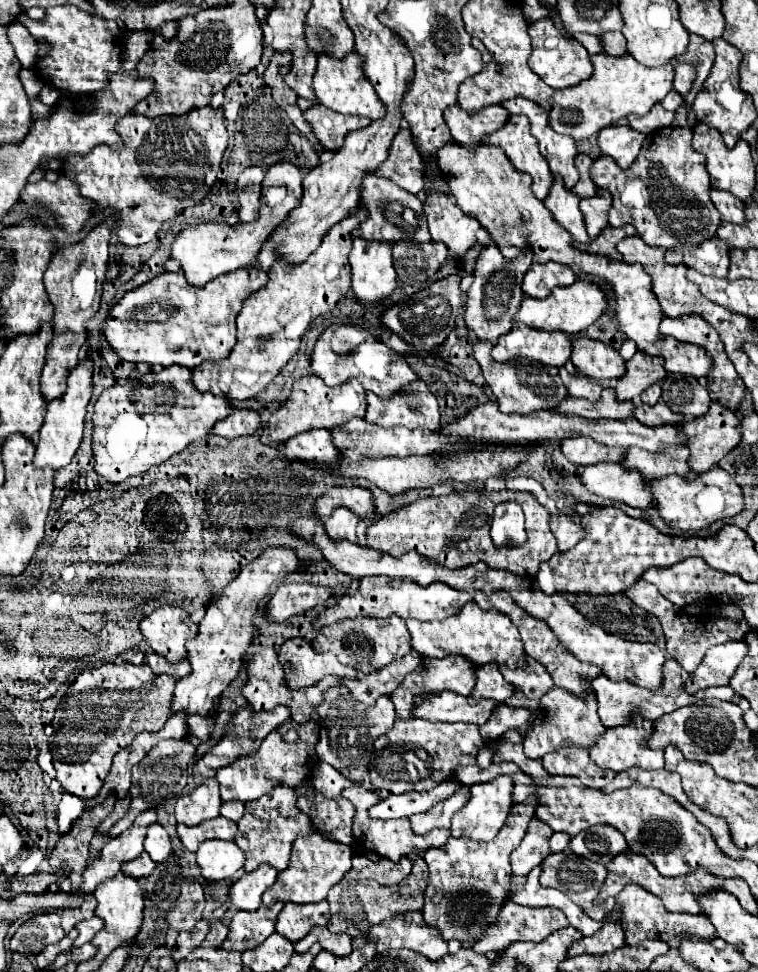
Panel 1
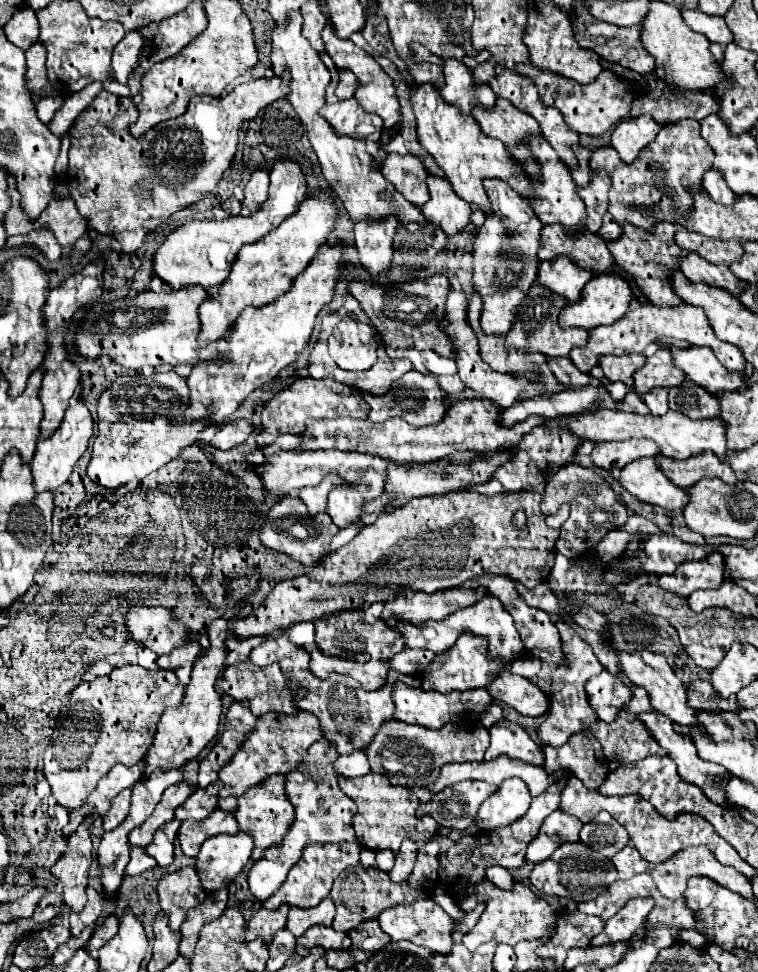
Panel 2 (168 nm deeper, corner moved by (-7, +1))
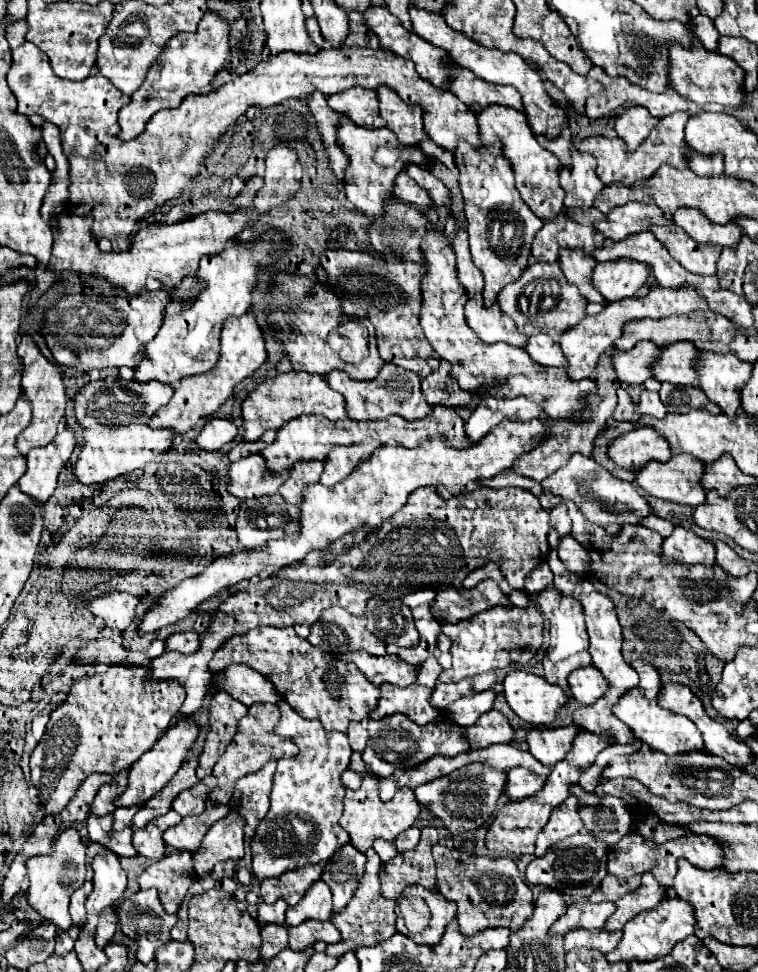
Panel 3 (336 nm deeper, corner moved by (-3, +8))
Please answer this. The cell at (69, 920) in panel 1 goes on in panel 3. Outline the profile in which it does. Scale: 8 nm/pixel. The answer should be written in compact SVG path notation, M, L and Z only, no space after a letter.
M86 881L76 893L72 893L72 903L70 903L70 915L72 915L72 921L78 923L82 919L86 919L86 909L84 909L84 901L86 897L90 895L92 891L92 881Z

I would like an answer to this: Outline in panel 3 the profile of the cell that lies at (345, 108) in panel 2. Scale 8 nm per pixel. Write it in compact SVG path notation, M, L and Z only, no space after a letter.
M350 87L328 99L328 105L342 115L348 115L356 125L372 129L374 119L378 117L378 95L372 89Z

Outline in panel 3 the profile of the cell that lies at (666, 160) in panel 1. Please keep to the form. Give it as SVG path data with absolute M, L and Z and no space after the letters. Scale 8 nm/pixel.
M674 113L670 117L664 117L658 121L658 125L654 127L654 131L648 135L648 139L636 149L636 151L628 151L626 145L622 145L620 137L606 137L606 135L596 135L596 137L586 137L580 145L578 151L582 153L590 153L592 157L598 159L598 177L604 185L612 185L612 183L622 183L622 185L634 185L636 181L648 179L648 171L656 171L660 165L672 165L678 169L688 167L686 155L684 155L684 127L686 127L688 115L686 113Z

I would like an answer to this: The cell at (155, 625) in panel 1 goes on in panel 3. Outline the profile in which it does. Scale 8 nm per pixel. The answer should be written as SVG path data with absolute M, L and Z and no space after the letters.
M108 591L100 597L94 597L88 605L88 609L100 617L114 633L122 633L132 619L136 617L136 607L138 607L138 597L130 593L118 593L118 591Z

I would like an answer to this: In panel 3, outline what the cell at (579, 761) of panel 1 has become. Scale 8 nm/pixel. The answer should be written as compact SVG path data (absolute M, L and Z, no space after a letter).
M566 725L558 729L534 727L526 735L528 751L543 765L553 767L566 757L576 733L578 733L576 725Z

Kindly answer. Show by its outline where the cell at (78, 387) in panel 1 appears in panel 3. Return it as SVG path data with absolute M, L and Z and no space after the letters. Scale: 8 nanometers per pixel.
M64 427L58 431L56 439L46 445L32 449L26 457L28 469L18 481L18 489L26 493L36 505L44 505L54 489L56 489L56 479L64 463L70 459L74 451L74 433L72 429Z

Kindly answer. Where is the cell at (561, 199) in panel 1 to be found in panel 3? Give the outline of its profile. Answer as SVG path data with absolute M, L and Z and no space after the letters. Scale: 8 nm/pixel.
M488 105L486 109L482 109L482 113L476 113L476 117L484 145L490 145L494 141L504 143L504 155L512 161L514 167L516 187L522 195L522 201L532 209L532 213L536 213L536 217L540 219L550 219L550 215L560 213L564 207L564 193L558 183L560 161L558 157L554 157L554 153L550 153L536 141L532 129L528 127L524 111L506 109L504 105Z

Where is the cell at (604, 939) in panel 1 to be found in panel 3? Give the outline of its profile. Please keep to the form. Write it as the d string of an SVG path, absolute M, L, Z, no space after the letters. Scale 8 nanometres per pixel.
M648 871L642 875L642 883L636 891L626 893L626 897L618 899L616 905L616 913L614 913L605 923L604 928L608 931L621 930L632 917L636 917L642 911L650 911L654 909L664 897L662 893L666 893L666 885L662 885L658 879L654 879L654 875Z

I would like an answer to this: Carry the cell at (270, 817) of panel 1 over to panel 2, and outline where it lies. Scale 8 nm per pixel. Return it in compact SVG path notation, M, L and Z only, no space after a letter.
M282 774L270 776L266 782L262 782L256 788L250 788L246 794L238 798L238 810L234 816L240 824L240 830L250 834L254 840L254 852L252 852L254 862L262 858L266 848L274 844L282 844L284 834L288 832L290 824L294 824L294 806L290 804L290 800L286 800L284 784L286 784L286 778Z

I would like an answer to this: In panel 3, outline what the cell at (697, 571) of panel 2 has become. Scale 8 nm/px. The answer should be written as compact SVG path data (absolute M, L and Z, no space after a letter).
M674 527L672 535L664 539L662 549L664 549L662 553L664 561L678 561L678 563L690 563L690 565L702 563L706 566L716 563L714 545L684 527Z

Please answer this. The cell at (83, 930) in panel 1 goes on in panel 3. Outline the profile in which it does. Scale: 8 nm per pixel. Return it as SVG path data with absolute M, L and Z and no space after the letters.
M106 907L100 913L100 921L98 921L98 927L96 927L96 945L98 947L106 947L112 941L116 929L118 929L116 913L114 913L112 907Z

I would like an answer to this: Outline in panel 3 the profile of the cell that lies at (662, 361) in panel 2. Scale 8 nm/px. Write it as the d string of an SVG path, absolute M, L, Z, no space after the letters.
M686 341L664 347L662 357L654 365L654 377L676 385L696 385L698 375L694 361L698 359L698 353L700 351Z

